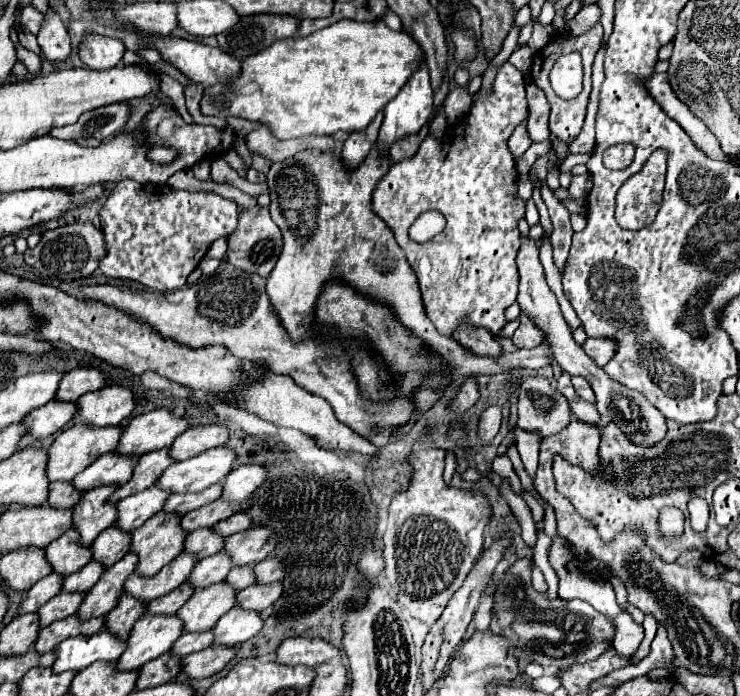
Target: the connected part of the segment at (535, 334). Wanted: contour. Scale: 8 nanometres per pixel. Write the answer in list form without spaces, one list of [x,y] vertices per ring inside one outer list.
[[[520,311],[518,319],[520,319],[520,325],[512,337],[512,343],[518,349],[532,349],[546,341],[546,333],[538,325],[534,325],[534,321],[530,321],[530,317],[524,311]]]

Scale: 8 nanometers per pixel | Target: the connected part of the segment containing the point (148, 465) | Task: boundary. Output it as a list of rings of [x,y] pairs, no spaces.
[[[162,449],[162,451],[152,451],[152,453],[146,453],[138,459],[136,467],[134,467],[134,473],[130,477],[130,481],[122,487],[118,487],[112,497],[110,497],[110,503],[118,503],[120,499],[128,497],[128,495],[134,495],[138,491],[144,491],[148,487],[152,487],[154,479],[158,479],[158,475],[162,475],[162,471],[166,467],[172,465],[172,459],[168,457],[168,449]]]

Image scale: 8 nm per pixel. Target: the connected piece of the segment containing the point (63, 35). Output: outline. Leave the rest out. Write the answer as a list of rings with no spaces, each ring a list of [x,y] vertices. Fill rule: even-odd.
[[[52,9],[48,11],[46,19],[48,19],[48,23],[42,27],[42,33],[38,33],[38,45],[48,63],[62,63],[72,53],[70,35],[64,29],[60,17]]]

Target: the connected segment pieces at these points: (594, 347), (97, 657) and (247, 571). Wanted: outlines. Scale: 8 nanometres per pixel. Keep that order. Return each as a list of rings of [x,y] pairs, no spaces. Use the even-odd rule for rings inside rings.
[[[588,337],[588,339],[584,341],[582,349],[584,349],[584,353],[588,353],[588,357],[590,357],[592,361],[596,361],[596,365],[604,367],[604,365],[612,359],[612,355],[614,355],[616,343],[610,341],[610,339],[590,339],[590,337]]]
[[[98,631],[90,637],[78,635],[62,641],[56,647],[56,661],[52,665],[54,673],[82,671],[94,661],[114,661],[126,649],[124,641],[118,641],[108,631]]]
[[[232,567],[232,571],[228,573],[228,577],[224,579],[226,585],[234,587],[234,589],[244,589],[248,585],[254,583],[254,575],[252,575],[252,567]]]

